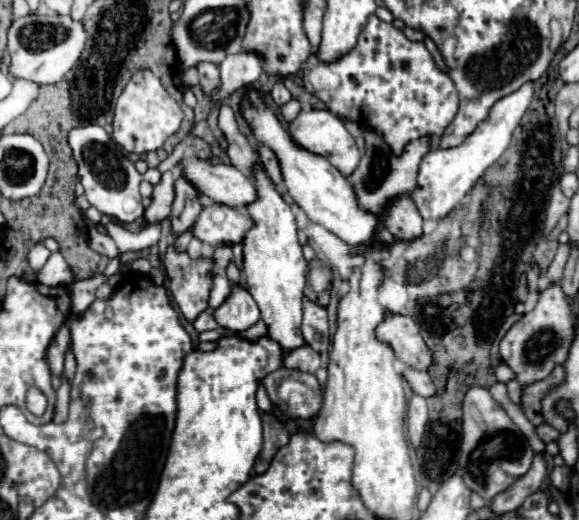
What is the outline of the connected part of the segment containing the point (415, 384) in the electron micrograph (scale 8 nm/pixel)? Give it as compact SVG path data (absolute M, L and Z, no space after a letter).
M408 367L408 369L404 369L402 375L404 375L404 379L408 381L408 385L412 387L414 393L424 395L424 397L434 395L434 385L432 385L432 381L430 381L426 371L418 371L418 369L410 369Z

